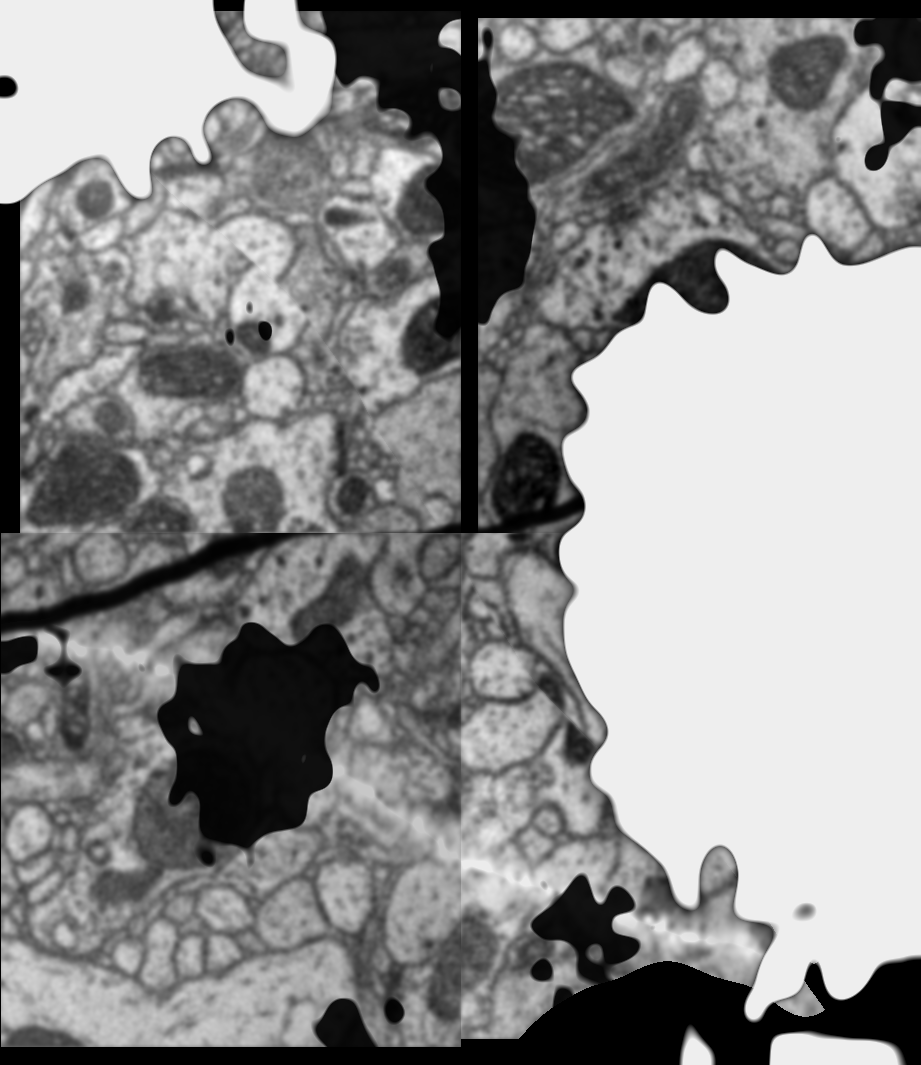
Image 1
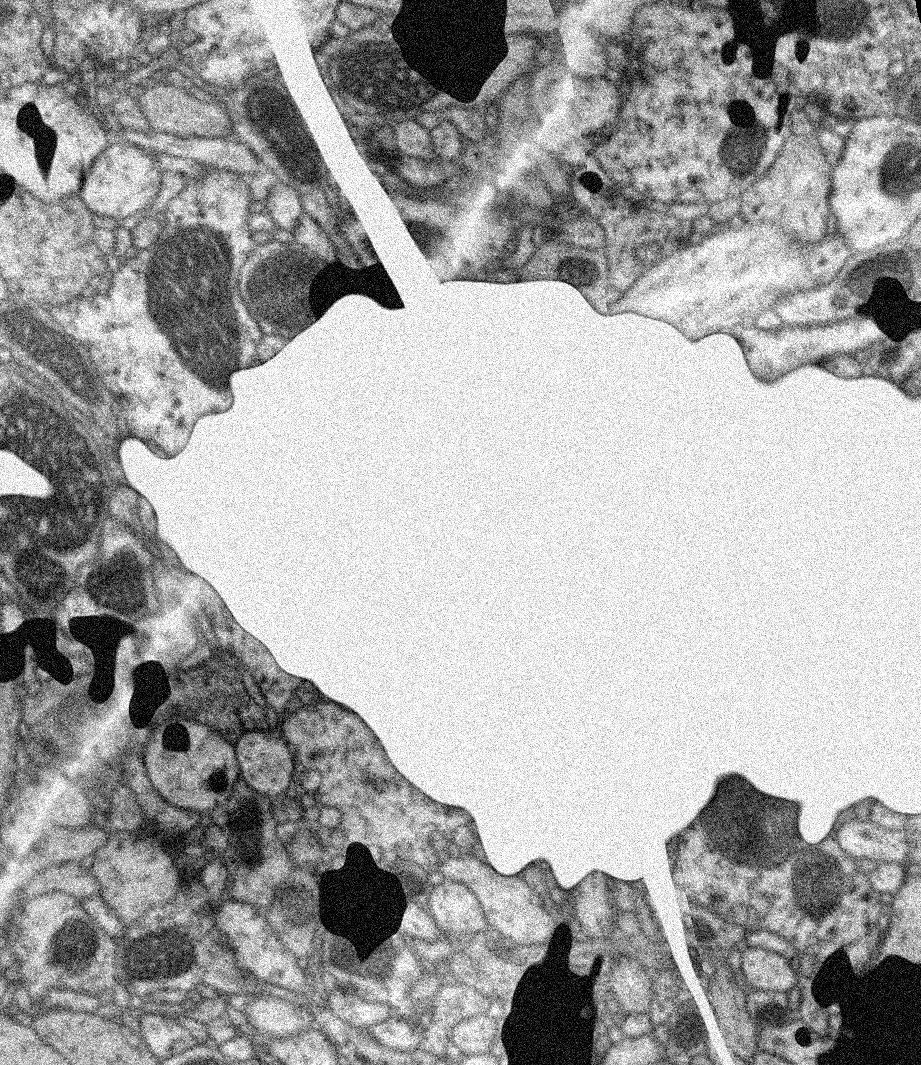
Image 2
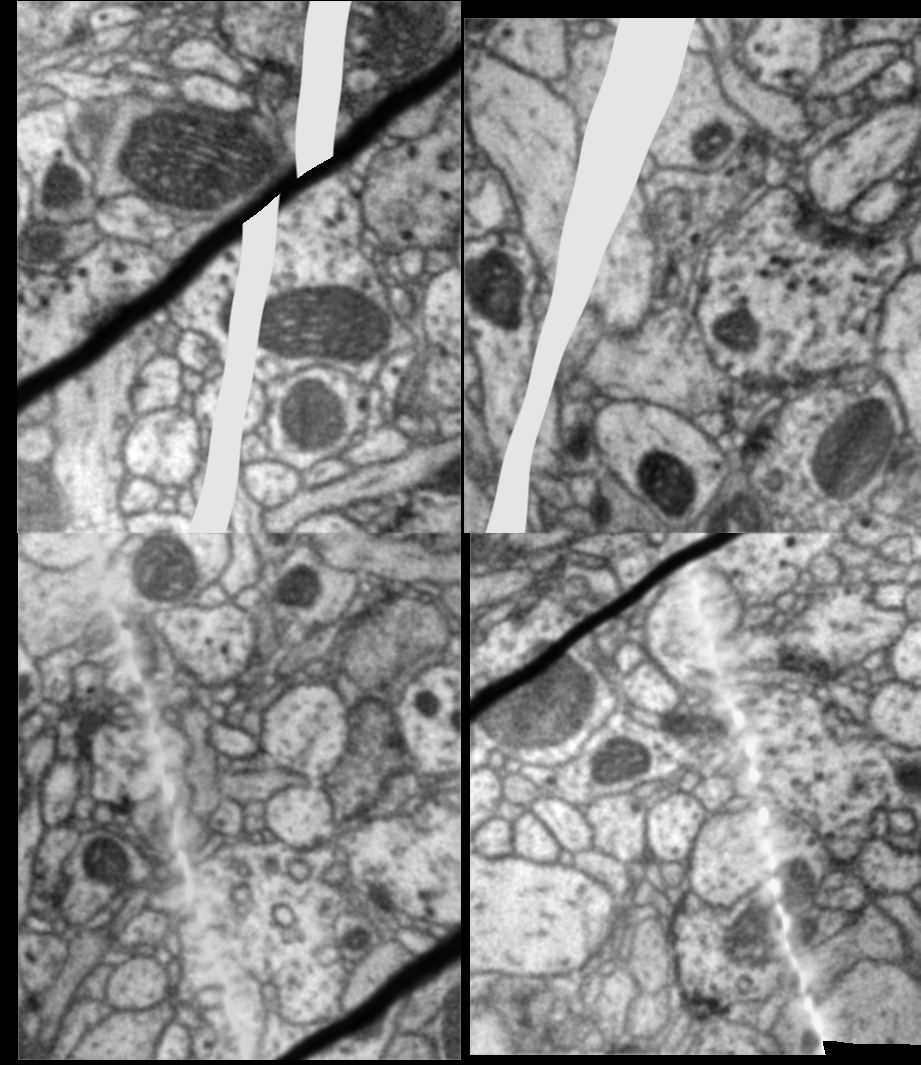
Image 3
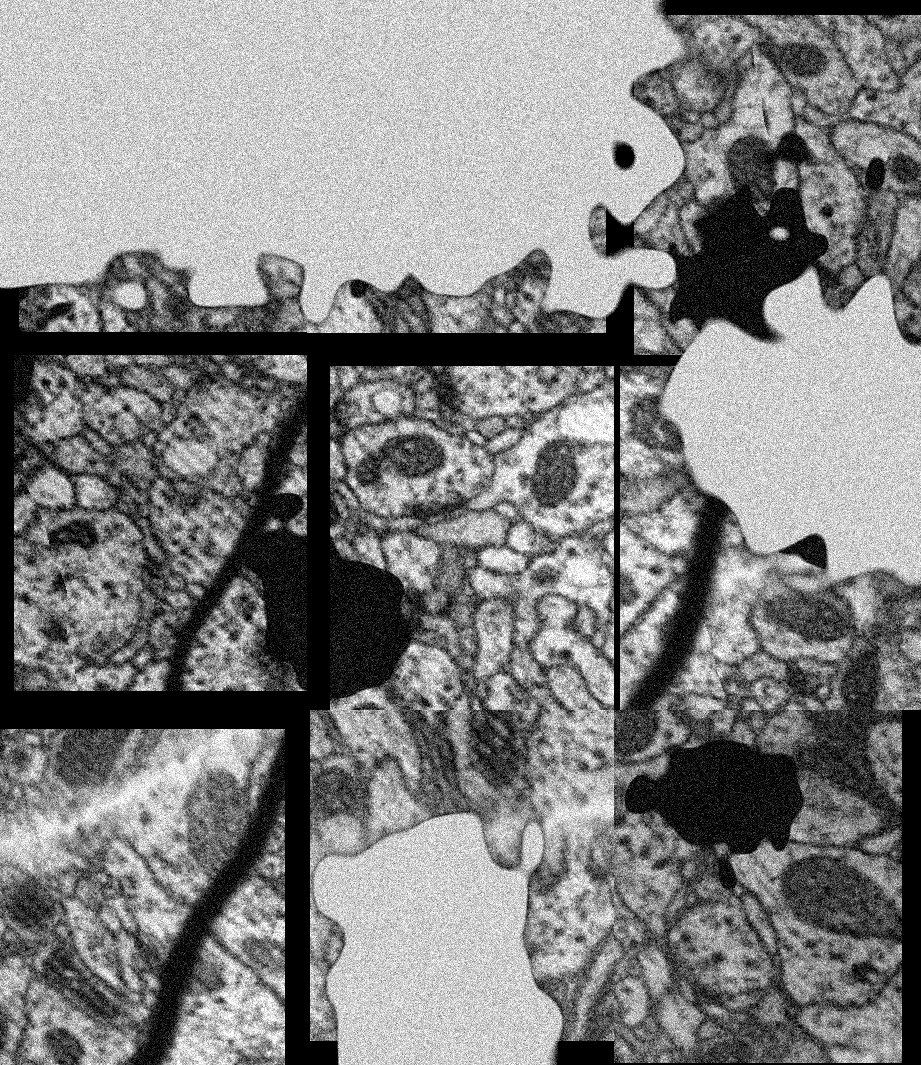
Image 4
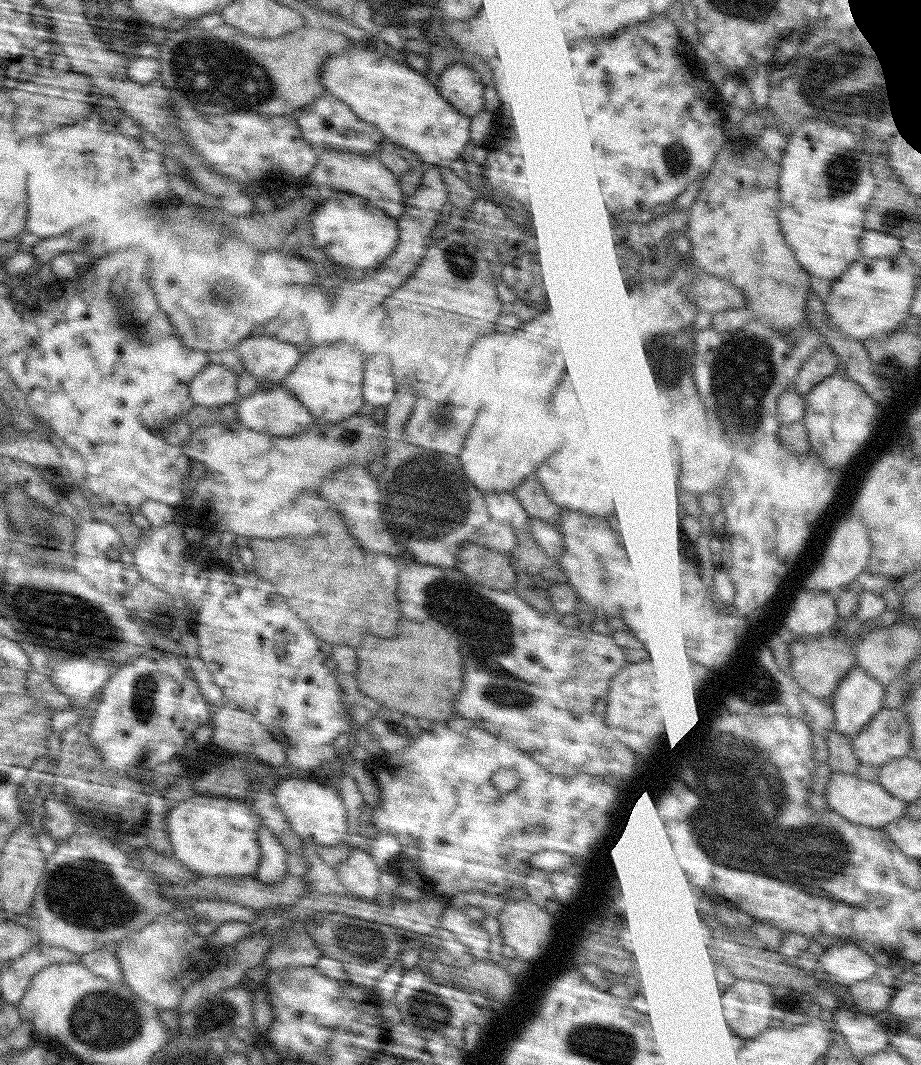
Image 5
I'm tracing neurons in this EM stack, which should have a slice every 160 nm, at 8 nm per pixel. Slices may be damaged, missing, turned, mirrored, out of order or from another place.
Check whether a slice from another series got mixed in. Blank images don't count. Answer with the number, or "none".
4

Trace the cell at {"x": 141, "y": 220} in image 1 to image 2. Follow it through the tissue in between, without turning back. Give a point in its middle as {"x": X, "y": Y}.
{"x": 73, "y": 879}

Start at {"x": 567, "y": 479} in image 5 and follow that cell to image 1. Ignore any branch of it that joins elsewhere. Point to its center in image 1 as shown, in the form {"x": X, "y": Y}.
{"x": 501, "y": 671}

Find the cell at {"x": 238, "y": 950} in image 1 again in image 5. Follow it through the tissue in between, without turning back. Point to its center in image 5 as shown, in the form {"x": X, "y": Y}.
{"x": 887, "y": 739}

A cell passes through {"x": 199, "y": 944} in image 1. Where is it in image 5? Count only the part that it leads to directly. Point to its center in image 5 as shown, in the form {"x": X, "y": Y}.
{"x": 904, "y": 779}

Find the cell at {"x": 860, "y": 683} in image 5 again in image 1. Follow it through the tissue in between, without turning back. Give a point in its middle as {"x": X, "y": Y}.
{"x": 222, "y": 909}

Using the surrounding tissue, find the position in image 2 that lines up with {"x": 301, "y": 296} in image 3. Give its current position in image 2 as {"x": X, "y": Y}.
{"x": 173, "y": 331}

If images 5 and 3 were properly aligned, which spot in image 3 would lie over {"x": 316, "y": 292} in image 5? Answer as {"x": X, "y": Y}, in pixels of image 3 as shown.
{"x": 271, "y": 497}

